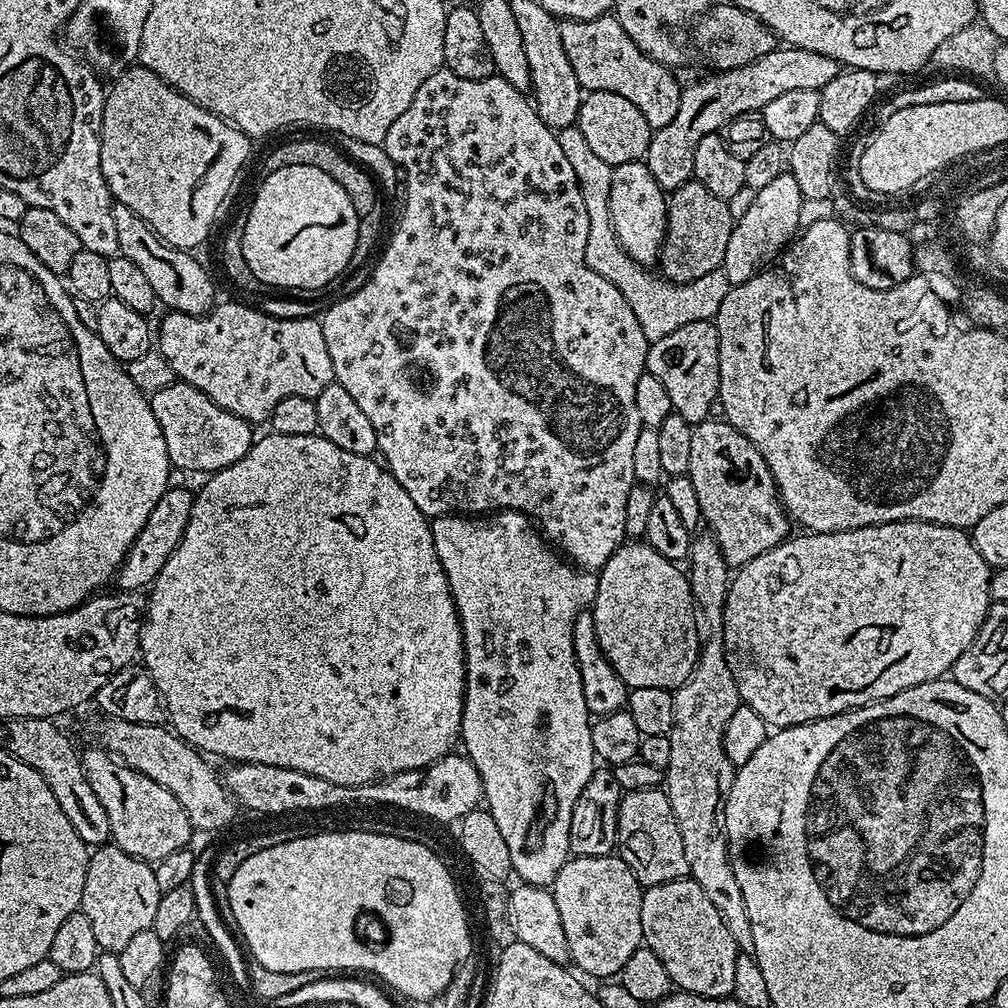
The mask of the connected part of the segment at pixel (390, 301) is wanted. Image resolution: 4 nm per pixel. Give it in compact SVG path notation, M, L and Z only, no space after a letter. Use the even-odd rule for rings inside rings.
M440 68L422 86L418 86L418 94L414 94L414 102L406 106L406 111L394 121L394 126L386 130L386 138L383 145L386 154L396 163L397 169L403 173L402 180L408 185L404 188L404 209L400 212L400 221L396 224L396 229L392 232L392 237L388 240L388 245L384 248L384 253L380 256L380 261L372 268L372 273L368 276L368 281L357 290L353 296L344 296L337 304L332 304L328 308L328 313L322 316L322 338L326 338L326 351L330 354L332 363L332 374L334 380L341 384L358 402L359 409L370 420L373 426L373 434L376 436L376 447L383 463L386 465L392 477L410 494L414 506L422 510L422 514L429 518L437 516L447 516L449 514L495 514L501 510L510 512L522 512L525 516L531 518L542 529L543 535L571 563L575 564L580 570L599 570L611 556L620 549L621 544L625 543L626 537L626 498L630 495L630 490L636 484L634 478L634 442L638 442L638 434L641 430L640 419L638 418L638 406L634 406L634 386L638 386L638 378L646 371L648 363L648 345L650 341L646 334L642 334L642 326L638 326L638 318L634 318L634 310L626 303L626 298L602 278L602 274L594 274L590 266L586 266L586 233L590 231L590 217L586 214L586 202L582 202L582 190L578 186L578 178L574 178L574 170L570 167L566 154L562 154L562 146L558 146L558 138L553 129L542 122L536 113L536 105L521 89L510 86L503 78L493 74L490 78L481 80L471 80L470 78L458 78L458 74L451 72L449 68ZM415 364L421 364L428 371L428 376L432 381L428 384L428 389L423 392L418 385L412 384L411 368Z

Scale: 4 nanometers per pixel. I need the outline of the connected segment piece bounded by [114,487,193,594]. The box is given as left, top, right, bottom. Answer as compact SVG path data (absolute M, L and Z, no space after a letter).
M169 488L158 498L158 506L150 510L150 518L146 518L146 526L134 538L129 546L126 558L120 563L120 570L114 577L115 587L122 592L139 593L139 588L147 589L156 580L156 575L166 566L166 558L174 554L178 542L182 542L186 522L190 522L193 493L188 488Z

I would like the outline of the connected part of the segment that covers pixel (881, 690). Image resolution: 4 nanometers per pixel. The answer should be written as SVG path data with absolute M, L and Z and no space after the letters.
M899 520L898 522L886 522L885 524L875 524L865 528L855 528L845 532L814 532L811 534L800 534L804 536L793 535L791 538L784 540L778 546L766 550L766 554L758 554L748 564L743 564L739 570L731 577L726 606L724 607L724 651L728 653L728 665L734 674L734 682L738 686L738 694L743 703L749 704L773 729L789 728L799 724L808 724L811 720L821 720L831 716L840 716L844 712L851 712L853 708L865 708L867 704L877 704L879 700L890 698L902 690L910 690L919 684L925 684L931 680L939 680L947 677L952 671L954 662L958 662L958 657L962 655L962 650L966 650L974 642L978 630L984 621L984 615L988 613L990 601L988 599L988 577L990 569L982 554L974 546L971 535L963 528L951 528L941 524L931 524L921 520Z

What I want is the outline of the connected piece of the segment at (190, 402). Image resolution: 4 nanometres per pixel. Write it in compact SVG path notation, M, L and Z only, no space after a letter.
M175 382L150 396L154 418L162 426L162 438L166 438L168 463L193 474L221 472L234 466L252 448L253 425L230 410L222 410L202 390L183 382Z

